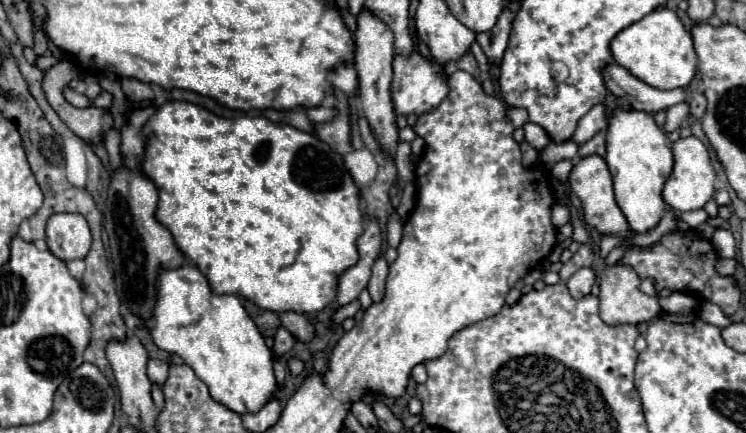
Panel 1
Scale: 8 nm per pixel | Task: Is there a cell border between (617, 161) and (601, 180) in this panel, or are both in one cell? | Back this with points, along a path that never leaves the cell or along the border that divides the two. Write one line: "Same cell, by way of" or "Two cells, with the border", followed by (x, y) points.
Two cells, with the border (604, 158), (612, 174), (615, 202), (622, 210), (622, 213), (624, 213), (631, 232)

